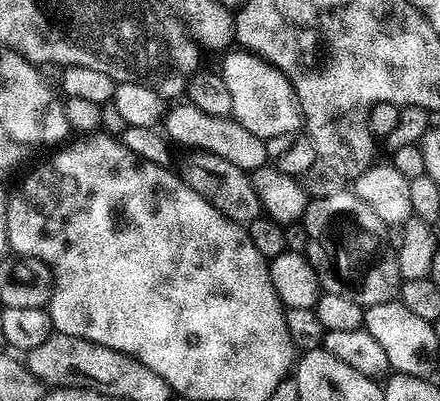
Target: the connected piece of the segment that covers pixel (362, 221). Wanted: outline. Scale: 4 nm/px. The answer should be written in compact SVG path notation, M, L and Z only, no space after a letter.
M343 189L340 193L332 193L332 197L310 199L306 205L304 224L308 235L305 256L316 269L323 292L349 297L351 301L356 301L356 305L365 308L399 298L404 280L398 268L398 256L386 242L386 231L380 217L376 217L376 213L372 213L372 209L368 209L353 190Z

